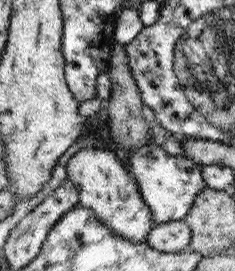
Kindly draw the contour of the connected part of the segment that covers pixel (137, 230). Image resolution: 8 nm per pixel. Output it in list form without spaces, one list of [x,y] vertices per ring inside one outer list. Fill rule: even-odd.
[[[82,145],[82,149],[75,150],[69,156],[66,163],[66,173],[68,179],[75,184],[75,187],[79,190],[79,205],[87,208],[91,208],[95,211],[99,220],[102,223],[107,224],[112,231],[115,231],[118,235],[132,240],[134,243],[142,243],[147,241],[147,235],[154,229],[154,214],[152,214],[151,208],[147,206],[146,200],[143,199],[142,192],[139,191],[138,184],[134,177],[131,175],[130,169],[120,156],[116,154],[116,151],[112,149],[101,149],[90,146]]]

